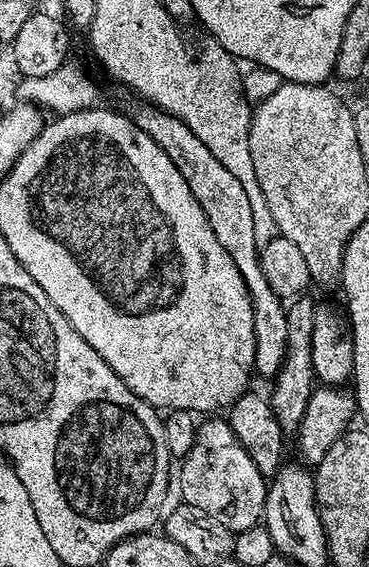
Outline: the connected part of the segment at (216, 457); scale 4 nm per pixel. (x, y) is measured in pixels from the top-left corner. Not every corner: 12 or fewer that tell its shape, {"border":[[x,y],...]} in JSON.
{"border":[[209,416],[180,459],[180,501],[231,531],[258,525],[267,479]]}

